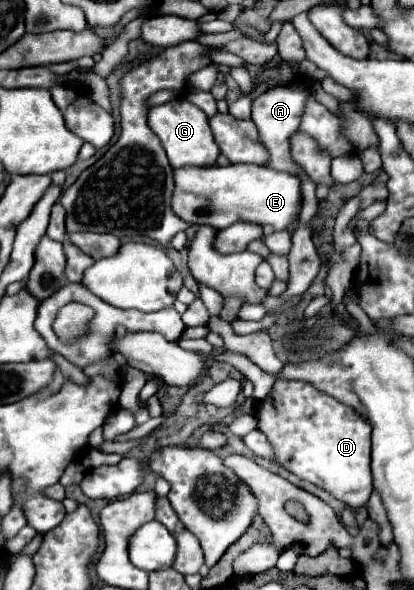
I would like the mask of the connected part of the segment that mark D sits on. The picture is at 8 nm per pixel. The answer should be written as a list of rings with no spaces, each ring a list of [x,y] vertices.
[[[279,378],[267,398],[257,404],[255,418],[273,448],[277,464],[297,478],[327,490],[353,510],[367,504],[373,492],[369,468],[371,426],[357,412],[337,404],[337,400],[325,396],[309,382]]]

